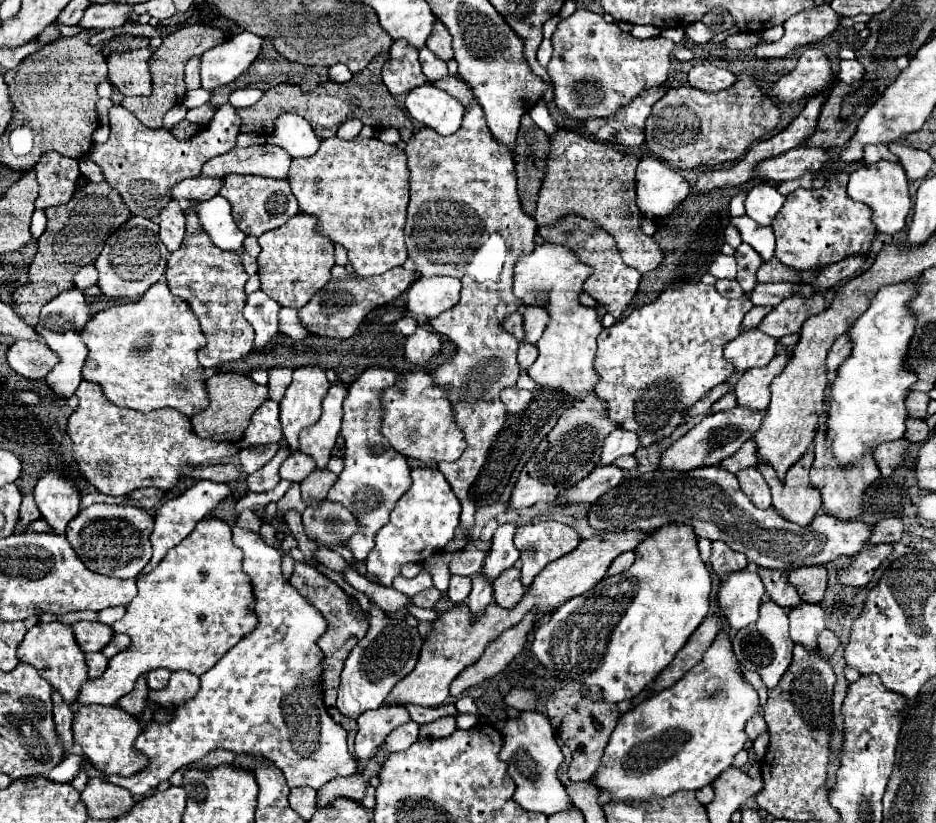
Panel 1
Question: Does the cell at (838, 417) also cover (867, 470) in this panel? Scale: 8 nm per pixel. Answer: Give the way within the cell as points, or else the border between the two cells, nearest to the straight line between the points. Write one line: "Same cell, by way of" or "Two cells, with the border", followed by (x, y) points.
Two cells, with the border (842, 464), (852, 464), (856, 460), (859, 460), (866, 452), (872, 452)

